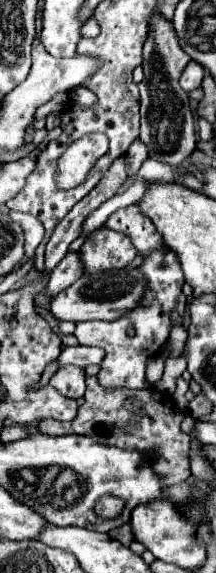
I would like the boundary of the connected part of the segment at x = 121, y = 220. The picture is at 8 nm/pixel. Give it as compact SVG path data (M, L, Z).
M135 206L113 212L105 222L105 226L129 236L139 254L153 252L153 248L157 248L163 242L153 222L145 214L141 214L141 210Z

